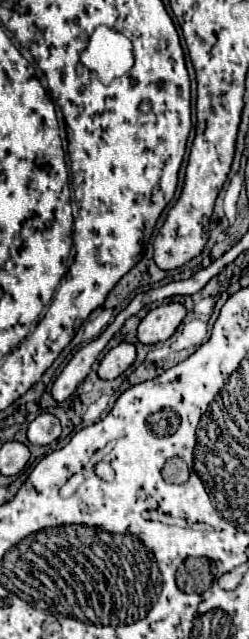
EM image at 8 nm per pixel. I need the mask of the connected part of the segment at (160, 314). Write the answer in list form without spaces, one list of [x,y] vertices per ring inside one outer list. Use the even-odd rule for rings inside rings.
[[[170,302],[170,304],[150,310],[138,326],[138,342],[158,344],[158,342],[168,340],[176,332],[184,316],[186,316],[186,308],[178,302]]]

